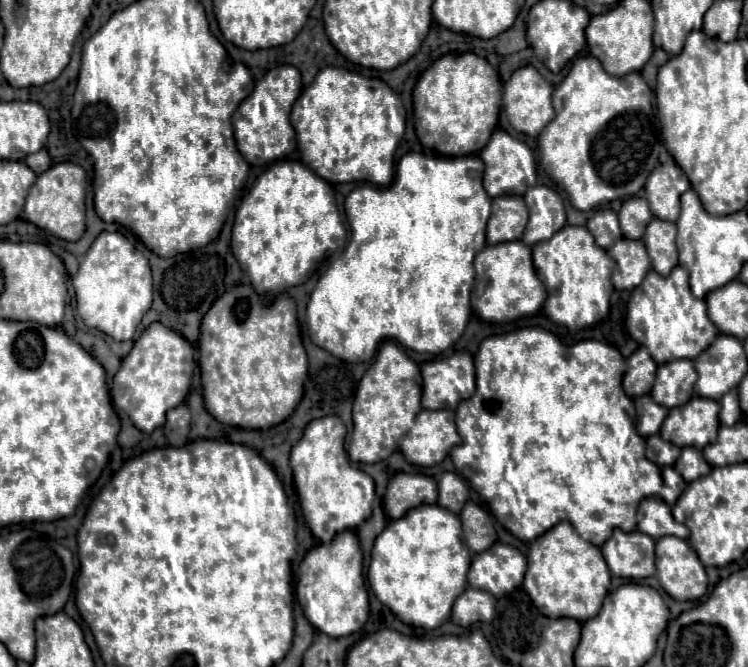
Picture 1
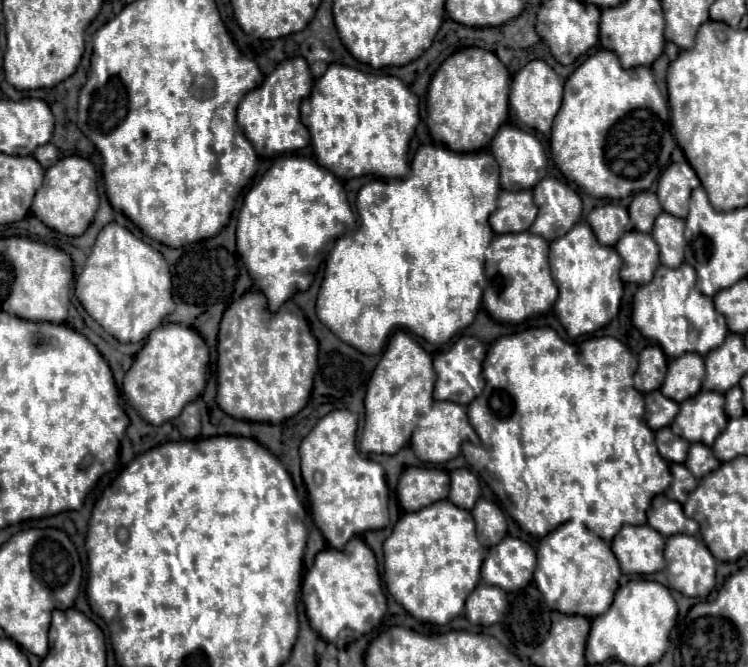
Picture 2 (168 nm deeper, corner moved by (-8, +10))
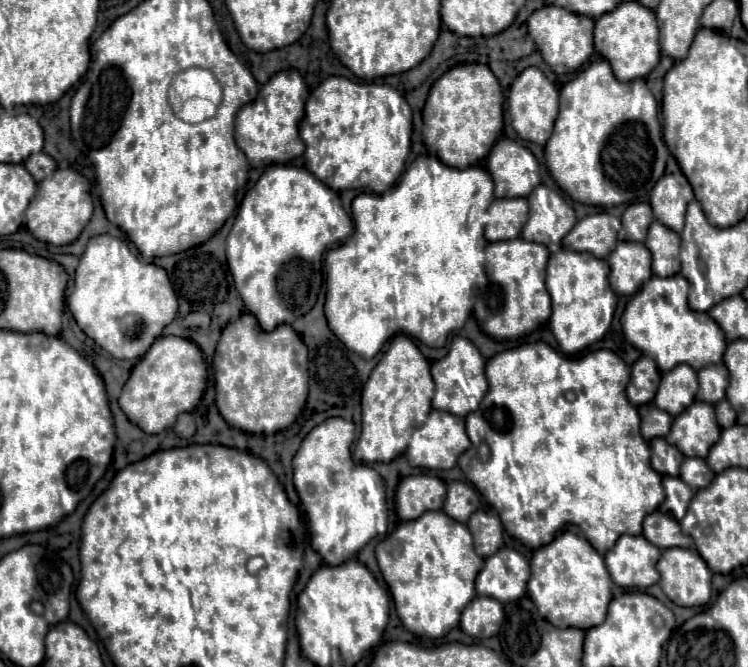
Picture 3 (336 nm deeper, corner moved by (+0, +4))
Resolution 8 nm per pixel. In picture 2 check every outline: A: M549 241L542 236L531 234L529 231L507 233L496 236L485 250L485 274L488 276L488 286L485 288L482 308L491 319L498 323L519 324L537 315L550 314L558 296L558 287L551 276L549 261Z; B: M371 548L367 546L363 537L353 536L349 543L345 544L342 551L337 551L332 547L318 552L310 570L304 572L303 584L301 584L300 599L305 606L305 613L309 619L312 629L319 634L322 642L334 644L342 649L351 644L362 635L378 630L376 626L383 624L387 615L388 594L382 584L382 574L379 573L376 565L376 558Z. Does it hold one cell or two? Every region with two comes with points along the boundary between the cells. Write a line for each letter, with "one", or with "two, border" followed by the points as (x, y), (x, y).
A: one
B: one

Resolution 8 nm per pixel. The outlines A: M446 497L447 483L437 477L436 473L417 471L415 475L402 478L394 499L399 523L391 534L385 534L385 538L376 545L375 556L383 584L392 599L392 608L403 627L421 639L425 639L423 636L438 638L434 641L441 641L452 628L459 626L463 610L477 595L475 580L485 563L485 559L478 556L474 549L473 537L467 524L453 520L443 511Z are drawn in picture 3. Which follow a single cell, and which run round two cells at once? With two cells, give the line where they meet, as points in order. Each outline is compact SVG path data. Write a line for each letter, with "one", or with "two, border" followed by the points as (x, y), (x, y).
A: two, border (442, 510), (426, 510), (416, 518), (399, 522)

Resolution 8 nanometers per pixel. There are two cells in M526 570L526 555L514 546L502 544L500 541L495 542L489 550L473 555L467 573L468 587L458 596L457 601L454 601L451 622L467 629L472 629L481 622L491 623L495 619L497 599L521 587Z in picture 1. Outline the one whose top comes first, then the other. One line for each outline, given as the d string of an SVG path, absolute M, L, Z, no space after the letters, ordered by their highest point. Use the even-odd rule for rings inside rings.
M497 541L489 550L473 555L467 585L500 599L521 587L526 570L526 555L514 546Z
M468 586L454 601L451 622L467 629L481 622L491 623L495 619L495 604L497 599L493 594Z

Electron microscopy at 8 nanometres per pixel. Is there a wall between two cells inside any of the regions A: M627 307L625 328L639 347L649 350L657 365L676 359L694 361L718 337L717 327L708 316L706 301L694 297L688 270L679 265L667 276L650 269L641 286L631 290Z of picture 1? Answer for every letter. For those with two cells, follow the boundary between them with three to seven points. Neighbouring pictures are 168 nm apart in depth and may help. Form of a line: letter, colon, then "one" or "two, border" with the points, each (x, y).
A: one

